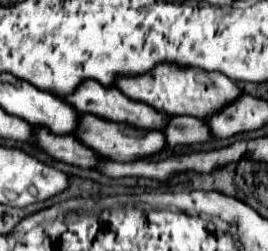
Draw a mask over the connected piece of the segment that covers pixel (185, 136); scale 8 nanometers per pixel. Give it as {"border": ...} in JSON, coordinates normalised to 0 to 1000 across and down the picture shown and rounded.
{"border":[[[631,462],[601,526],[631,582],[660,582],[660,574],[705,582],[787,550],[787,526],[772,526],[772,494],[757,494],[757,478],[728,462]]]}

